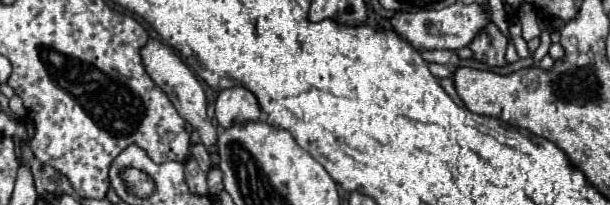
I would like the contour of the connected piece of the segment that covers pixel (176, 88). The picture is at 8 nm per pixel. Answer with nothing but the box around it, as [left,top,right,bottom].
[142,39,218,153]

